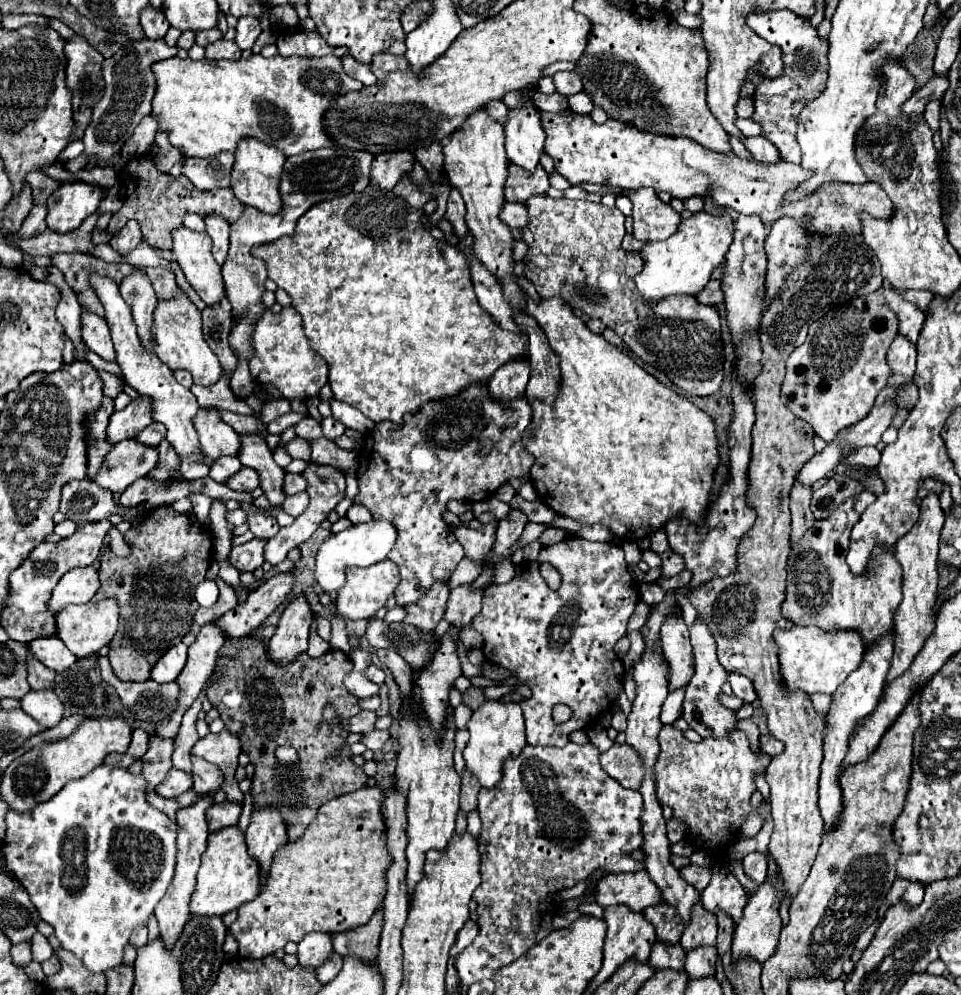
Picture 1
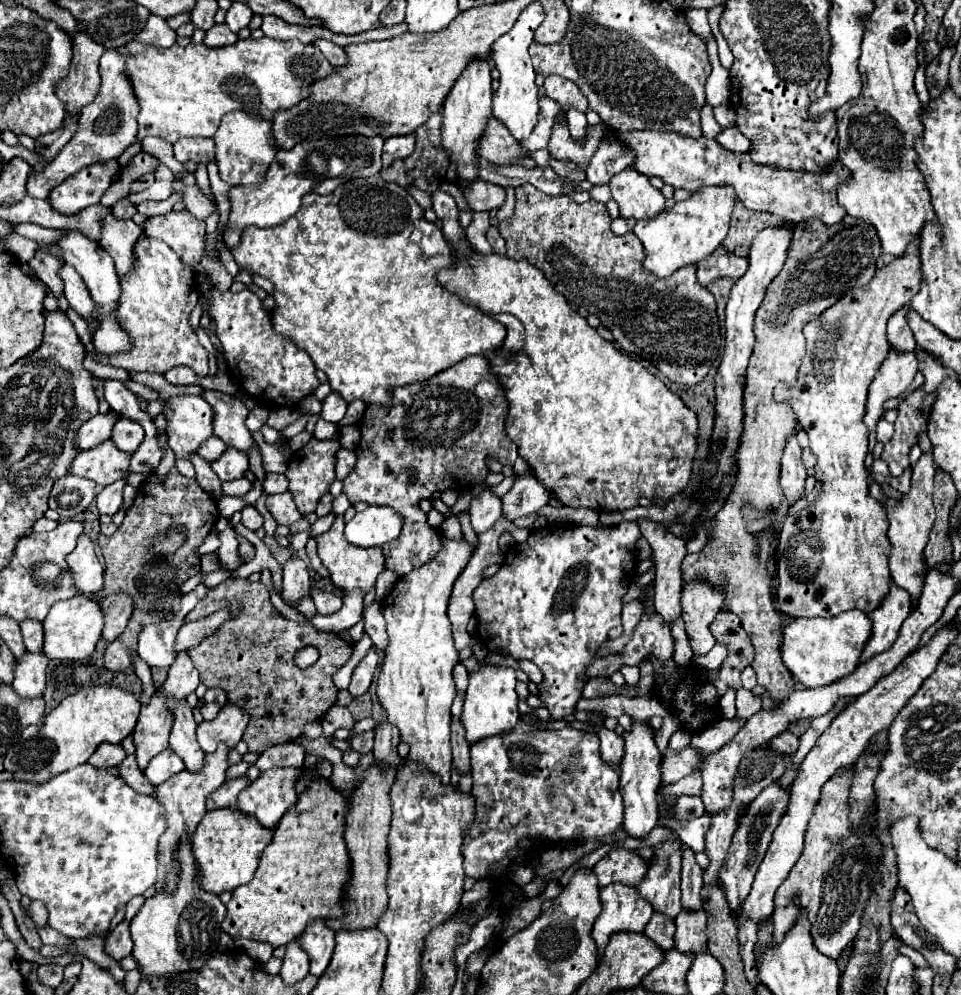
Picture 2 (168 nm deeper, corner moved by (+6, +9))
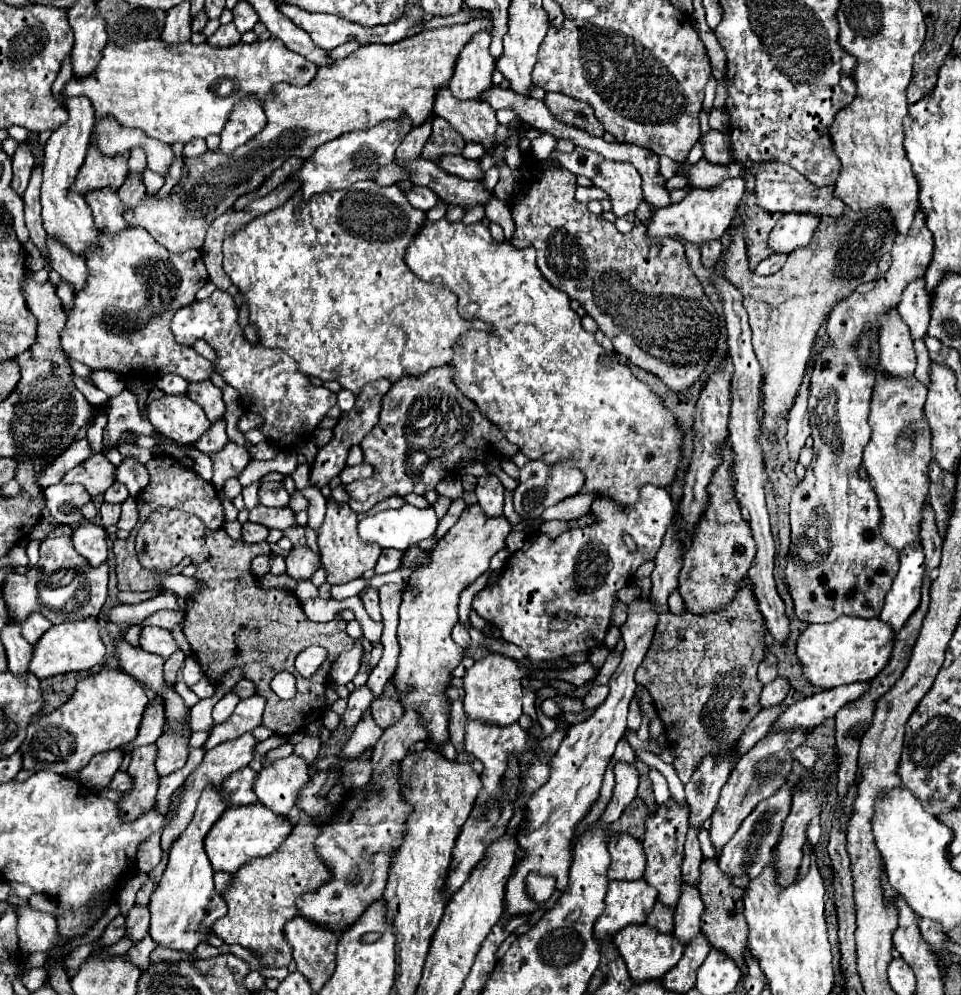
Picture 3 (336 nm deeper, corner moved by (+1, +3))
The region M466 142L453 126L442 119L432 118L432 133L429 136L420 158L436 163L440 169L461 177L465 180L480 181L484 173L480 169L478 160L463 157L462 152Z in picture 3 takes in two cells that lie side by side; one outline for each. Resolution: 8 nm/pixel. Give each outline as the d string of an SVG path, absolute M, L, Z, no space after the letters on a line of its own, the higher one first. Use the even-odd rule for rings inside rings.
M434 116L432 118L432 133L429 136L420 158L428 159L429 162L436 163L445 154L462 154L466 142L453 126L442 119Z
M462 154L442 155L436 164L440 169L449 173L449 175L455 175L455 177L461 177L461 179L465 180L480 181L484 175L478 160L468 159L463 157Z

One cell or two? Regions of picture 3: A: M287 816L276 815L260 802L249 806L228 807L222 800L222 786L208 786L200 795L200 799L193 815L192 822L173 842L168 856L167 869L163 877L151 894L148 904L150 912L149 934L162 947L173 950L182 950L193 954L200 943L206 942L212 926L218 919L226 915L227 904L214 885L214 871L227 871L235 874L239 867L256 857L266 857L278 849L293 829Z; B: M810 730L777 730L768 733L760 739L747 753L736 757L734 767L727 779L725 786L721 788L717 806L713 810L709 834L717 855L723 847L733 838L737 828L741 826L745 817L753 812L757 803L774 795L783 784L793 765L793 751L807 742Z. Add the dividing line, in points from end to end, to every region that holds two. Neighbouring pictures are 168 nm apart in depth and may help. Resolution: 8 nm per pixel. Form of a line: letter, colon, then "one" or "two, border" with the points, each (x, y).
A: two, border (227, 808), (210, 827), (203, 840), (206, 857), (214, 870)
B: one

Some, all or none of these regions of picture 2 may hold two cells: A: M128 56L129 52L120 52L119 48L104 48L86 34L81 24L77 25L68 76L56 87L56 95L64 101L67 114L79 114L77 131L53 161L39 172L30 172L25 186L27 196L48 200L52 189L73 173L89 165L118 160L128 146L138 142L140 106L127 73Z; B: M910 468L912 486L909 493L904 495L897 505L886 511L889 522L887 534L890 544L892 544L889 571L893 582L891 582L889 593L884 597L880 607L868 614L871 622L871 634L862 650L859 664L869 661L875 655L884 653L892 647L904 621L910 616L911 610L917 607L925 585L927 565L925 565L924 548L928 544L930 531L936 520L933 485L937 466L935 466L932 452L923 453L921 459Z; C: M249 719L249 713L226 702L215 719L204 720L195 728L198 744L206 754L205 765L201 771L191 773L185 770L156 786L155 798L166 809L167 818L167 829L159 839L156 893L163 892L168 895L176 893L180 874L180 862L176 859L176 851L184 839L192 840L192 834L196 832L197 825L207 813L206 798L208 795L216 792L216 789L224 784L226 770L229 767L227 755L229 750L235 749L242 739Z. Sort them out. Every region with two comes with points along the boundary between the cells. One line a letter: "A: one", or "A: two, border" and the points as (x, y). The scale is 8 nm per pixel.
A: two, border (105, 48), (99, 56), (97, 66), (100, 78), (99, 88), (93, 98), (78, 113)
B: two, border (893, 581), (908, 593), (911, 609)
C: two, border (229, 749), (225, 744), (221, 743), (212, 752), (206, 754)

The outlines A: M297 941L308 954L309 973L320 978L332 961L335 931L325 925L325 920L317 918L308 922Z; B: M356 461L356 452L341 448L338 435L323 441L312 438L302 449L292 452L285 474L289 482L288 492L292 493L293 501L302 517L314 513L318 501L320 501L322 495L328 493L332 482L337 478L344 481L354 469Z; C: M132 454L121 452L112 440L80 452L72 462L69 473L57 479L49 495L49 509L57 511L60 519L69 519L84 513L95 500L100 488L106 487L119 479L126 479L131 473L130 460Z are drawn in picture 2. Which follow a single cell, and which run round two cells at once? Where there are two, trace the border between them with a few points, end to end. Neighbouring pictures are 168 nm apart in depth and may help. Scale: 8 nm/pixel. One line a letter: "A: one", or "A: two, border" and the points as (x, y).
A: one
B: two, border (340, 447), (334, 454), (334, 473), (336, 478)
C: two, border (69, 472), (90, 478), (100, 487)

